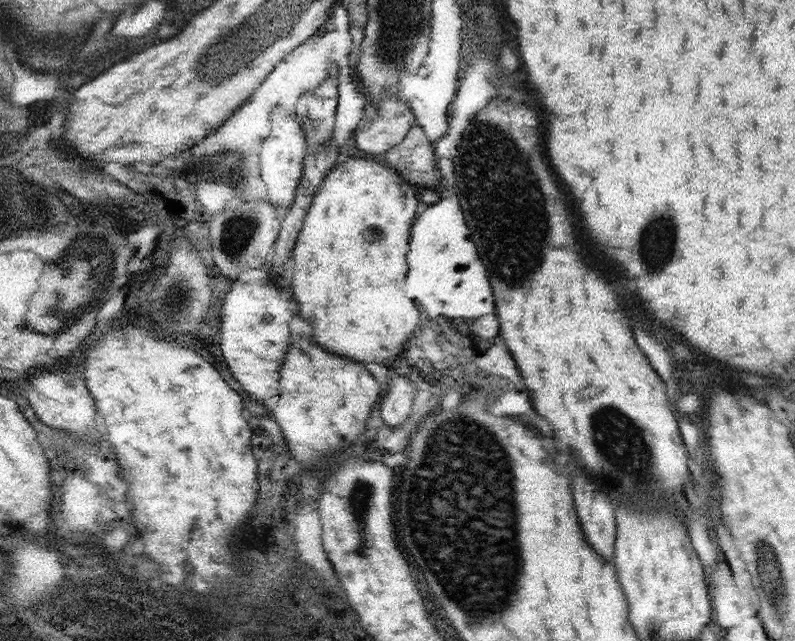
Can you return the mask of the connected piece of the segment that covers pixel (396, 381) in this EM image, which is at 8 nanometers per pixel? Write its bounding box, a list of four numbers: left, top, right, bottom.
[379,376,415,430]

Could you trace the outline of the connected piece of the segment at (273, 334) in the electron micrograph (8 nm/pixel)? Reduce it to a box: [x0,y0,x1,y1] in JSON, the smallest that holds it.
[221,280,291,400]

